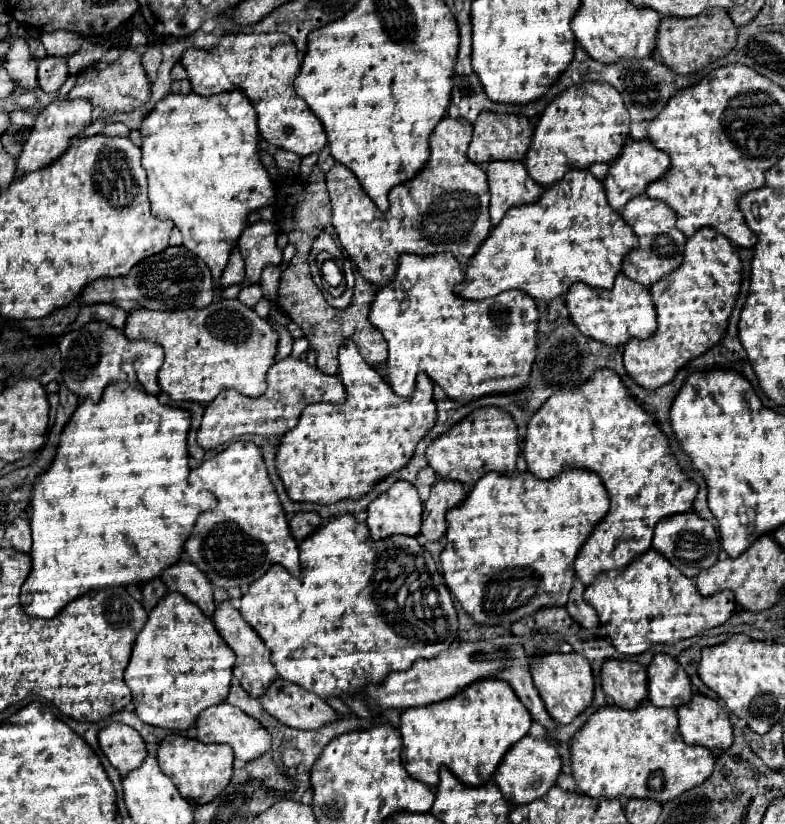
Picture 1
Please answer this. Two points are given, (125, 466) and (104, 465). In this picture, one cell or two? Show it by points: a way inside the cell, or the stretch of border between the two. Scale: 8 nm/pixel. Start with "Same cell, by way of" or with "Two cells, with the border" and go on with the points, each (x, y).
Same cell, by way of (113, 470)

